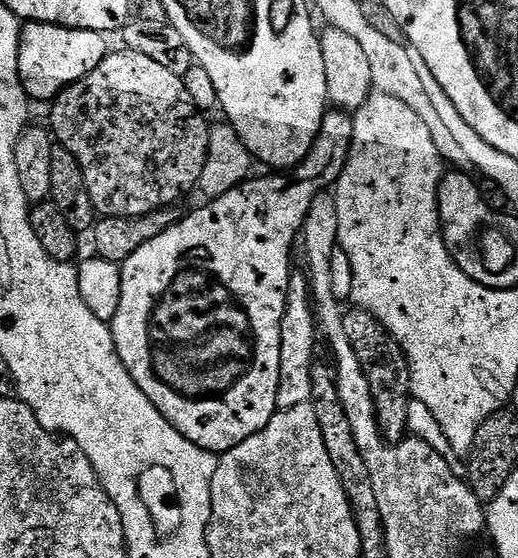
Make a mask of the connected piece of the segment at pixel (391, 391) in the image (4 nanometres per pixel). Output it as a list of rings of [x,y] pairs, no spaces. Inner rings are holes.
[[[347,310],[343,314],[342,324],[344,325],[344,333],[348,333],[352,349],[356,353],[356,361],[360,361],[360,365],[366,369],[368,385],[374,398],[378,428],[382,430],[383,436],[390,441],[405,436],[407,434],[406,422],[410,419],[412,392],[408,386],[407,375],[410,362],[402,352],[402,346],[386,332],[382,322],[376,317],[372,317],[372,313],[367,311]]]

